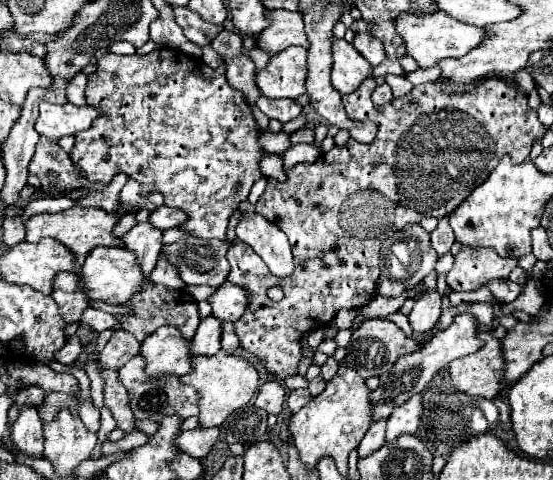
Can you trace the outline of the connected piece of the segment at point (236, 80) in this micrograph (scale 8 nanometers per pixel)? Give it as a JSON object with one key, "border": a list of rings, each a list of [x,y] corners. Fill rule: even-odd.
{"border":[[[223,29],[221,35],[217,35],[217,39],[213,39],[211,47],[227,65],[229,83],[235,89],[239,89],[247,97],[249,103],[255,103],[257,97],[261,95],[261,91],[255,85],[255,73],[253,73],[255,65],[253,65],[251,57],[243,53],[243,41],[241,41],[239,33]]]}

